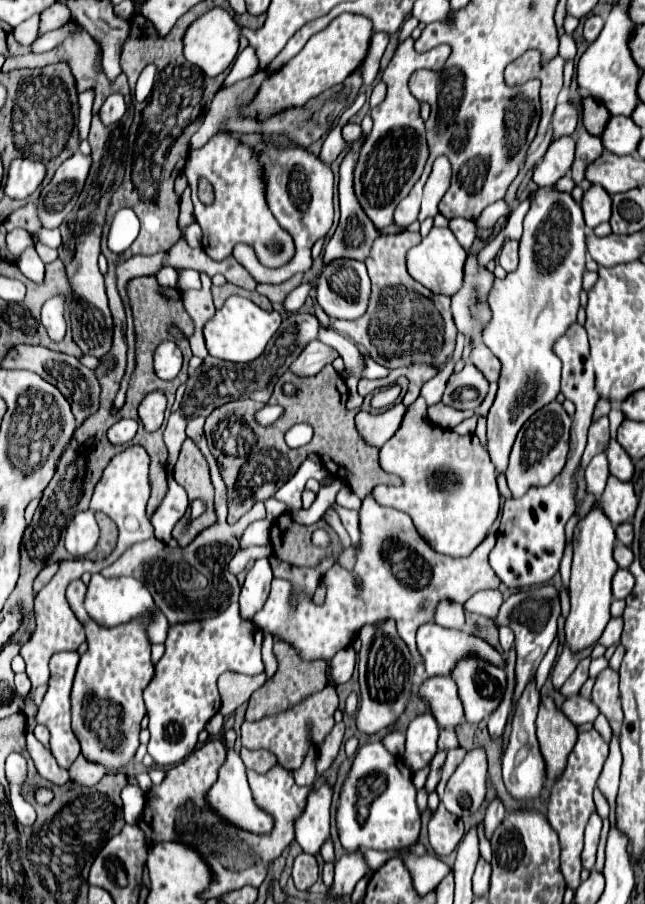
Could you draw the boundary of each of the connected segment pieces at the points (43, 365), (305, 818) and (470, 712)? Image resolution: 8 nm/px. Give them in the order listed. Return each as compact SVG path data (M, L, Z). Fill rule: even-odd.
M17 344L13 346L7 356L3 358L1 362L1 368L23 368L23 370L31 370L39 376L43 376L47 382L51 382L53 386L57 386L61 390L61 394L67 398L67 402L71 404L71 410L73 410L73 416L77 420L77 424L81 424L87 416L95 414L99 410L99 382L97 378L93 376L93 372L85 366L81 366L77 362L75 356L69 356L69 354L59 354L59 352L53 352L45 346L29 346L29 344Z
M329 784L313 790L307 800L305 812L297 818L295 840L307 854L319 854L321 846L329 838L329 814L331 814L331 796L333 790Z
M477 656L461 658L451 670L451 678L457 684L457 690L459 690L457 694L461 698L467 722L481 722L489 718L493 708L497 708L497 704L501 702L501 692L505 692L505 670Z

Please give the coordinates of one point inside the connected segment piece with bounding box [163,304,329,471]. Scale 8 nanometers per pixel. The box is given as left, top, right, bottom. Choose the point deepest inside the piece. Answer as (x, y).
(214, 383)

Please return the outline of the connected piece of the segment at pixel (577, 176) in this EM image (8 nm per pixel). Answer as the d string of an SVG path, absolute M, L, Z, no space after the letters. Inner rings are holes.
M585 130L579 132L579 138L577 138L577 148L575 148L575 162L573 162L573 182L575 184L581 184L583 182L583 174L585 174L585 168L595 160L599 158L603 152L603 144L601 144L601 138L599 136L593 136Z

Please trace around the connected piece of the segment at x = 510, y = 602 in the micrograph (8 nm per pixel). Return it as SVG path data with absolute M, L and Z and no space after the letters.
M545 584L545 586L541 586L541 588L527 588L527 590L515 592L515 594L511 594L511 596L503 602L503 606L501 606L499 616L497 616L495 622L497 622L499 626L509 626L509 628L513 630L513 634L515 634L515 648L517 648L517 668L515 668L515 676L517 676L517 686L515 686L515 698L513 698L513 702L517 700L517 696L521 696L521 688L525 688L525 684L529 682L529 676L535 674L539 662L543 660L545 652L549 650L551 642L555 640L559 614L561 614L559 592L557 592L553 586L549 586L549 584Z

